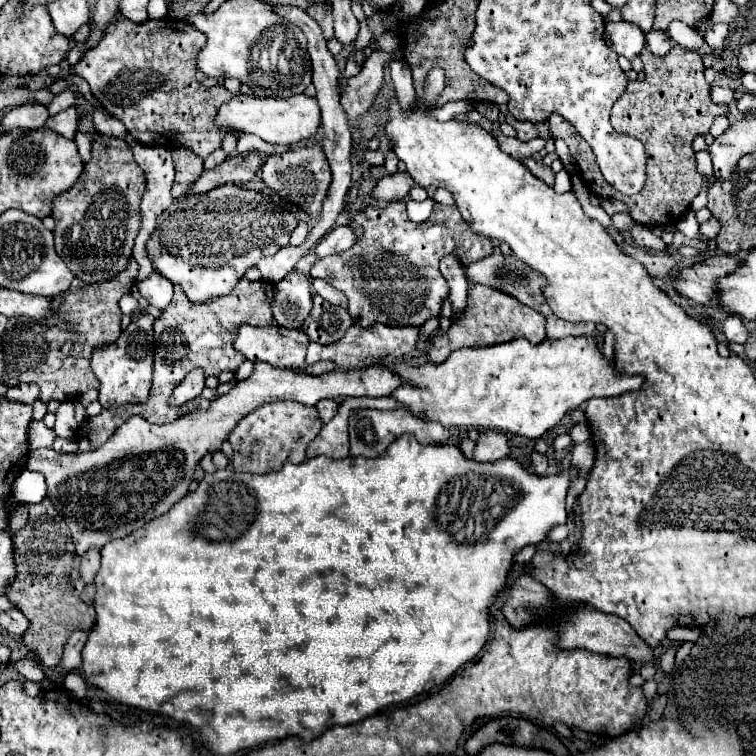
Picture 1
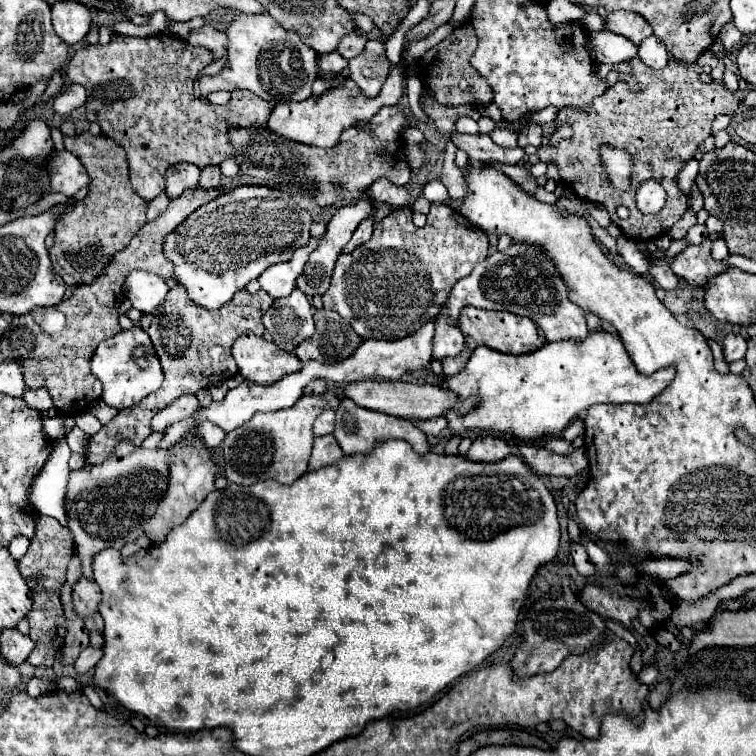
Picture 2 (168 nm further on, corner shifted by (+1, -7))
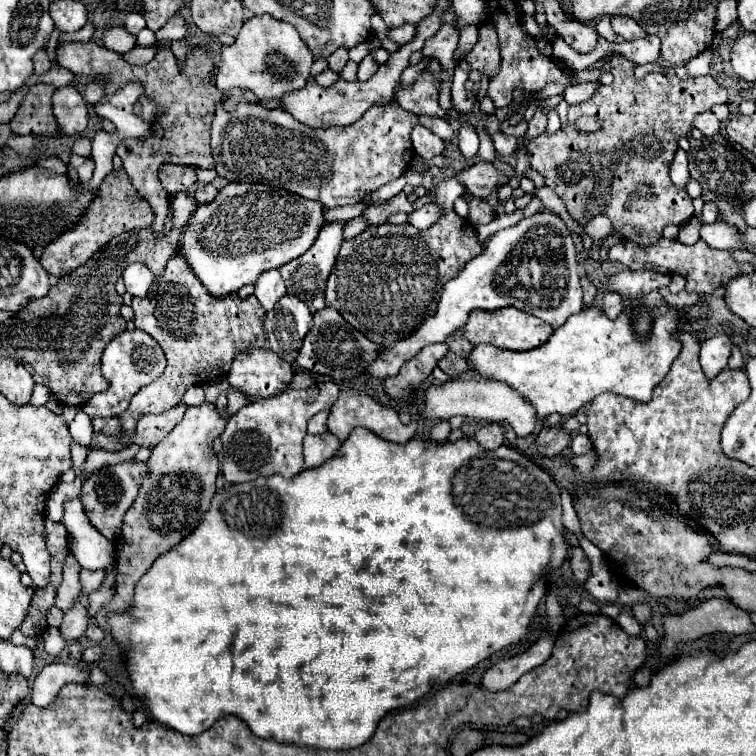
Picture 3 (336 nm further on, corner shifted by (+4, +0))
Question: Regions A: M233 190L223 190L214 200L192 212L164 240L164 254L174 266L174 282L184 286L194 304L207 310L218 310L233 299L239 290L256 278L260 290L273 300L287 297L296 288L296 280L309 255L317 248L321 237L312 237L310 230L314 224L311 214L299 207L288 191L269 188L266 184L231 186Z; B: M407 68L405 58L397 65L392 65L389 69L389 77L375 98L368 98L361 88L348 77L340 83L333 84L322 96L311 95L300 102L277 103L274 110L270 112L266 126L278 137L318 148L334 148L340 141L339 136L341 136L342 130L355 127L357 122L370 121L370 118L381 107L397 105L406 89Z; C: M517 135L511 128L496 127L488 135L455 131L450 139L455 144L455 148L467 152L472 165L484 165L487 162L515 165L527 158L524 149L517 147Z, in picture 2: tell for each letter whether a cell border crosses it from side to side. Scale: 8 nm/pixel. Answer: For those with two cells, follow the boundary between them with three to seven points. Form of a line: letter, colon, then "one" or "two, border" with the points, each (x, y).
A: two, border (312, 237), (305, 245), (300, 246), (286, 261), (270, 265), (258, 279)
B: one
C: two, border (487, 135), (501, 146), (516, 147)

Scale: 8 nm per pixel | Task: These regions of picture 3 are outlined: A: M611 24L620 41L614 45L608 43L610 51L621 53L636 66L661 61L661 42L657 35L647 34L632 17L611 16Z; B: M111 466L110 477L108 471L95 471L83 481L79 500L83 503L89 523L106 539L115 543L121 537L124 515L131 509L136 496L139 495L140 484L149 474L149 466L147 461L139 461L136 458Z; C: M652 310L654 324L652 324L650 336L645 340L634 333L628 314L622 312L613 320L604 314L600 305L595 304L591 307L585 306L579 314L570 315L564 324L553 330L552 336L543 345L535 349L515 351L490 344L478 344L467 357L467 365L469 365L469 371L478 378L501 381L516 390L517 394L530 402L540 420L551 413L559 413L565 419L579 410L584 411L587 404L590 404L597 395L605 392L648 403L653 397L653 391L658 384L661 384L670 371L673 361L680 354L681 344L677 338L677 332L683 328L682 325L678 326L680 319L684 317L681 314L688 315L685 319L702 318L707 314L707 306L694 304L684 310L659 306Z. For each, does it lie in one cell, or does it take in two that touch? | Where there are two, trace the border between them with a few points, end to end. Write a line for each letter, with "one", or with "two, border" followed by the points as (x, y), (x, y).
A: two, border (646, 33), (644, 36), (631, 40), (620, 39)
B: one
C: one

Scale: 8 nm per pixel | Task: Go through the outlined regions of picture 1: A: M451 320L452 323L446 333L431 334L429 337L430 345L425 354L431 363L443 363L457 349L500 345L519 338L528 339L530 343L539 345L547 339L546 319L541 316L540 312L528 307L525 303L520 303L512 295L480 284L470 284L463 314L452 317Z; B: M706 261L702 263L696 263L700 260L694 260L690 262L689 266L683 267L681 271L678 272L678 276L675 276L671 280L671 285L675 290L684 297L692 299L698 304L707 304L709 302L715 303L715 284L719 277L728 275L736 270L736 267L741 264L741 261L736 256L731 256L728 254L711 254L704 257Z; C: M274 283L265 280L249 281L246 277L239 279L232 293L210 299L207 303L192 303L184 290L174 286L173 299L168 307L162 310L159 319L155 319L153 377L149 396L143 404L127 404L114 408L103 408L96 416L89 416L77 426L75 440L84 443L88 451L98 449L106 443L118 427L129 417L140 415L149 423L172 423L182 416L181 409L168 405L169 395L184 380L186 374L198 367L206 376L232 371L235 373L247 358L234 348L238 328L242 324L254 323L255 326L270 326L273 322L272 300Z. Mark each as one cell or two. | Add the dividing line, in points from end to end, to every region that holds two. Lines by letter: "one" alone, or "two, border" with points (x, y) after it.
A: one
B: one
C: one

